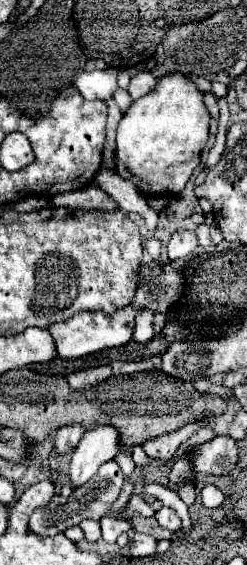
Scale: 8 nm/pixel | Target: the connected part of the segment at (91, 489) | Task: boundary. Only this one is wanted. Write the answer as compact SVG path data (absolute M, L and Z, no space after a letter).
M108 461L100 467L100 471L84 485L84 487L78 487L72 491L72 495L68 499L64 497L56 497L48 503L48 507L40 509L40 511L34 511L32 513L32 519L30 519L30 529L36 531L40 537L52 537L52 535L58 535L62 533L66 527L72 527L72 525L78 525L82 519L94 519L94 521L100 521L106 511L110 509L110 505L118 499L118 495L122 493L122 487L124 487L124 473L120 471L118 463L116 461Z

